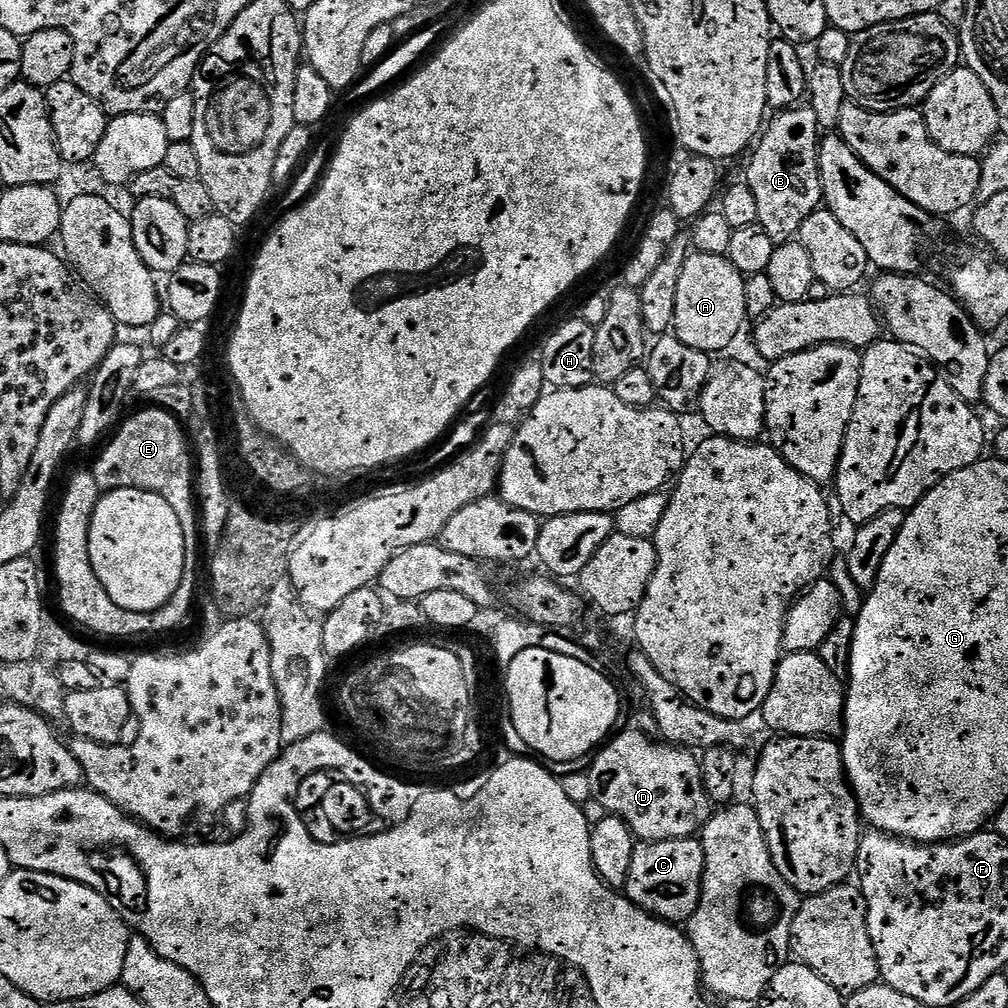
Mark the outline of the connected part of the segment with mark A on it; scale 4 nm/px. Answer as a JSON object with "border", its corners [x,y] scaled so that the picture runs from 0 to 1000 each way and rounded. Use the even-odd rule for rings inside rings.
{"border":[[[688,249],[677,264],[677,276],[673,276],[673,300],[669,308],[669,331],[681,343],[711,351],[730,337],[738,317],[743,316],[740,306],[739,275],[723,258],[708,252]]]}

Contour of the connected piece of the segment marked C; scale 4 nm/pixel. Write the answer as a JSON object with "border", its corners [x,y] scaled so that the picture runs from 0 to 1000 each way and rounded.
{"border":[[[682,829],[668,833],[641,833],[632,836],[629,851],[625,851],[625,867],[622,875],[619,876],[618,884],[624,893],[628,893],[633,900],[641,903],[645,908],[662,913],[664,917],[675,919],[686,913],[688,903],[692,903],[692,895],[696,891],[699,859],[700,847],[697,832]]]}

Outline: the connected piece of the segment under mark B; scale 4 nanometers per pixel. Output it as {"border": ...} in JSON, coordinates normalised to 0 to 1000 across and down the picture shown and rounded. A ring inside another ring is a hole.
{"border":[[[793,103],[788,107],[773,110],[767,120],[761,122],[753,139],[749,142],[744,161],[738,175],[751,197],[752,218],[760,228],[765,238],[773,244],[787,239],[794,231],[794,226],[800,216],[811,209],[816,201],[814,192],[814,173],[812,169],[813,140],[815,128],[809,116],[806,106],[801,103]]]}

